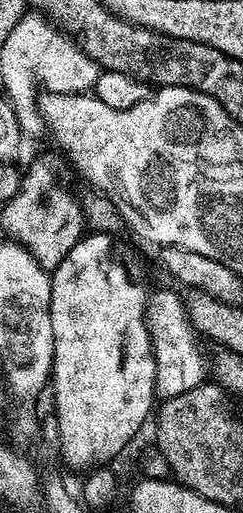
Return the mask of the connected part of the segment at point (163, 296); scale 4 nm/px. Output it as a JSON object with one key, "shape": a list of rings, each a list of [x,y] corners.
{"shape":[[[170,288],[151,291],[146,302],[146,325],[158,371],[154,390],[162,400],[184,394],[207,379],[208,364],[202,361],[202,348],[198,345],[200,336],[190,321],[190,310],[181,295],[178,297]]]}

